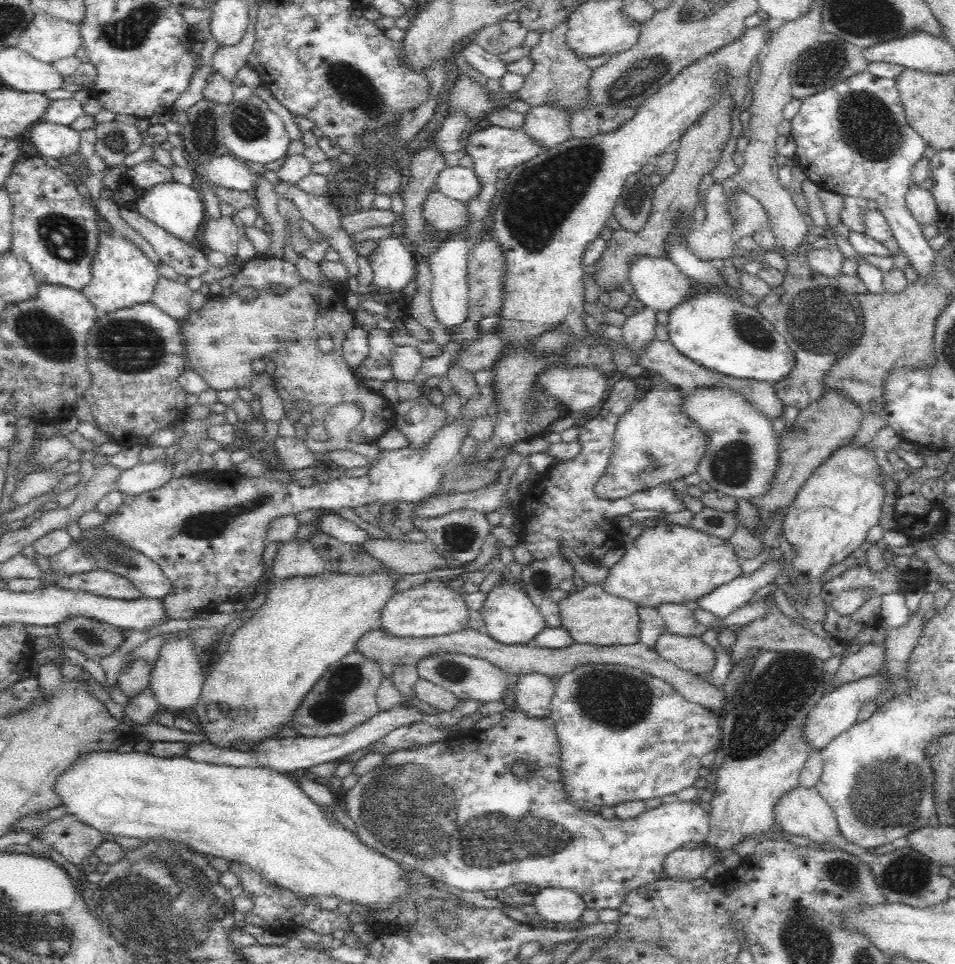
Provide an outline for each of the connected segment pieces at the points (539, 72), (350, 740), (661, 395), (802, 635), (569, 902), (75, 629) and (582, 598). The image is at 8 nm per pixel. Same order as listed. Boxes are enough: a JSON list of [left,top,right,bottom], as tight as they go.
[[519,20,637,138],[184,706,427,773],[595,380,709,499],[730,594,833,665],[533,889,587,923],[55,615,124,658],[557,583,640,646]]

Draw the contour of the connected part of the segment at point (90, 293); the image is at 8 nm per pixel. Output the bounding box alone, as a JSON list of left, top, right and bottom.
[81,231,159,314]

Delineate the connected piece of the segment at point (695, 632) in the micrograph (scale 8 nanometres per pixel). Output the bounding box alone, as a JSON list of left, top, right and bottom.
[657,603,707,636]

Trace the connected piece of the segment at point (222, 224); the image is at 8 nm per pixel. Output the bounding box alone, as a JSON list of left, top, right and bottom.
[204,215,240,258]

